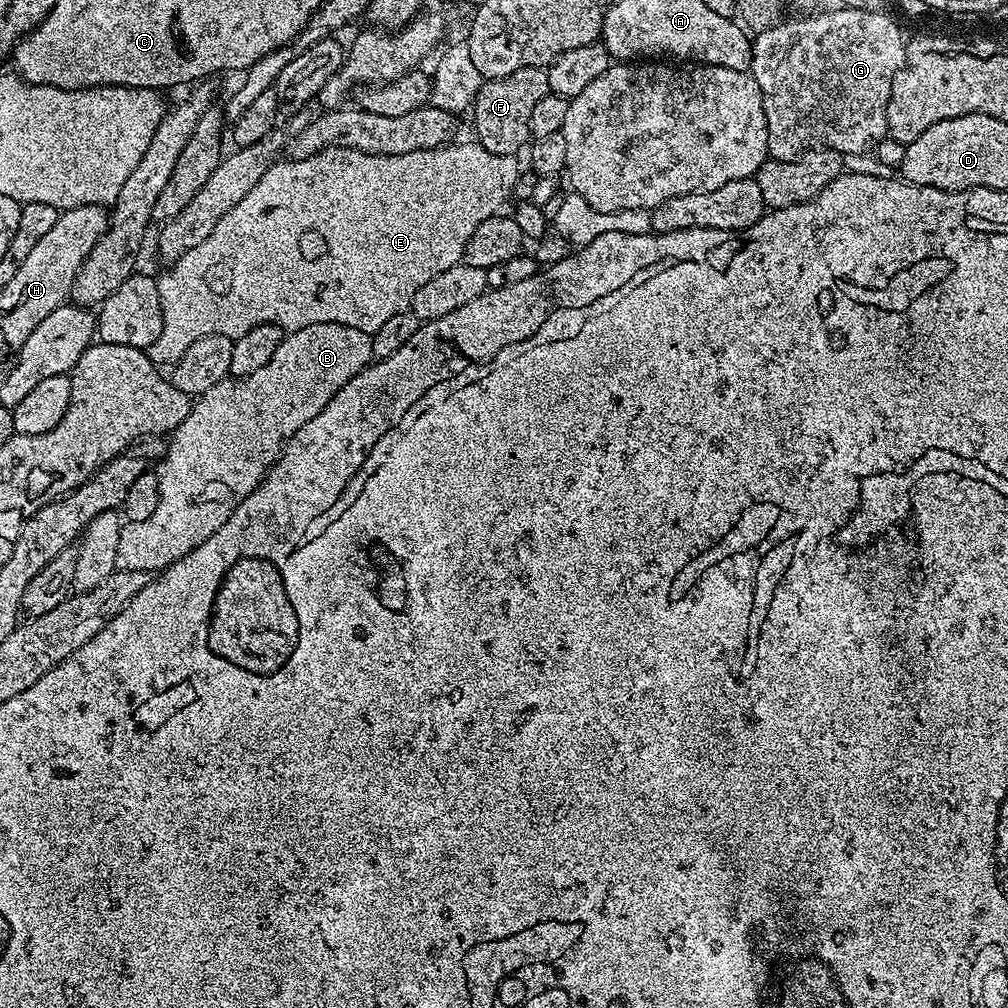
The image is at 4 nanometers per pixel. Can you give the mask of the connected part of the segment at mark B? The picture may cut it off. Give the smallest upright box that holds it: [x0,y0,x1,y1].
[116,322,373,574]

